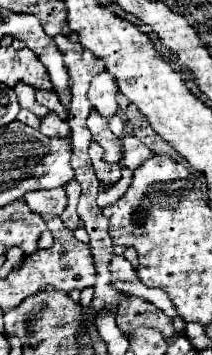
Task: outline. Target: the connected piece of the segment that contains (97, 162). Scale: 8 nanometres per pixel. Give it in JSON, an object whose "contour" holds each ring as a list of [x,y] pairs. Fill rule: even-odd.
{"contour":[[[93,141],[91,147],[89,147],[91,165],[93,165],[93,169],[95,169],[97,179],[99,179],[103,185],[111,187],[111,185],[115,185],[115,183],[121,179],[121,165],[119,165],[119,163],[115,163],[115,165],[105,163],[105,161],[101,159],[101,155],[103,155],[103,149],[99,147],[99,143]]]}

